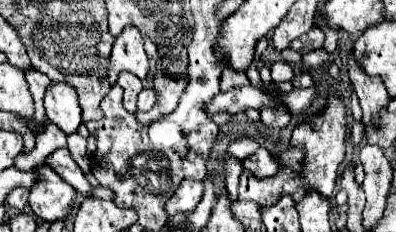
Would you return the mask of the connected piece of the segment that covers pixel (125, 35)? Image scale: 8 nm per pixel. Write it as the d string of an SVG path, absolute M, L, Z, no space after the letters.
M126 27L114 41L108 65L108 79L112 85L116 83L120 71L132 71L138 79L148 75L148 55L144 51L142 35L136 31L136 27Z

